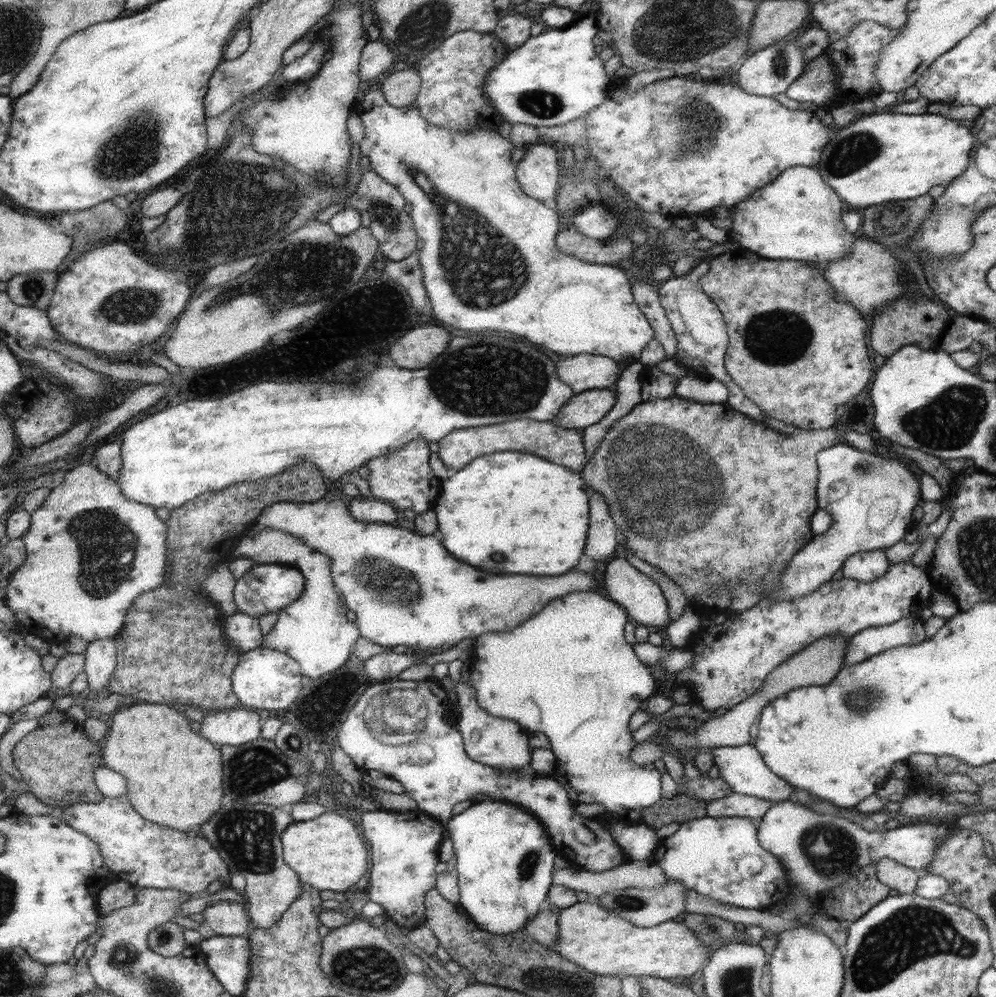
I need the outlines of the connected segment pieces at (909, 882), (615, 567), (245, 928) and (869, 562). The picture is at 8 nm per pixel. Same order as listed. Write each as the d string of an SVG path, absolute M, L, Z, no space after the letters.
M890 858L880 859L874 865L878 880L885 884L892 893L910 895L917 891L921 872L914 870L914 868L908 868L906 865L898 864Z
M615 555L606 565L604 578L608 596L621 604L625 612L629 613L629 619L632 622L644 627L652 626L657 630L671 623L668 602L660 586L650 576L636 570L628 560Z
M232 901L206 904L202 914L218 936L244 936L248 939L248 932L254 929L250 918L246 918L246 910Z
M886 549L870 550L870 552L856 552L846 558L843 575L862 582L872 582L886 575L890 570L890 562L886 556Z

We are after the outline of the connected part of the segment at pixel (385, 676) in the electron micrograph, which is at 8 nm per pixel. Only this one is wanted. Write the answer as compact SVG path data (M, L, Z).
M391 651L370 657L364 662L364 666L366 666L366 673L371 679L384 683L397 679L401 672L417 664L414 659L415 652L396 654L396 652Z

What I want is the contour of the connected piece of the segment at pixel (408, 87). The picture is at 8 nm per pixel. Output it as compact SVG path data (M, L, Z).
M407 68L390 74L381 84L382 93L396 108L412 106L421 92L421 74L416 68Z

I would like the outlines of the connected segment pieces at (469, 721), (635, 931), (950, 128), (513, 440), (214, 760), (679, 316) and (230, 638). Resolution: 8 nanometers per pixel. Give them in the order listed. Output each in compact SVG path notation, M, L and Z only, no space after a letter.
M459 658L449 662L448 676L455 684L457 682L457 686L453 690L458 696L455 704L459 711L459 722L456 727L463 736L466 755L476 763L482 763L498 770L520 770L524 766L529 769L533 756L528 743L528 730L522 728L517 721L495 717L493 714L487 713L478 704L476 692L466 682L460 681L464 668L463 661L464 658Z
M578 901L559 910L558 940L553 950L588 972L602 976L635 976L676 978L691 977L710 960L712 953L692 929L677 920L669 920L653 927L632 925L595 901Z
M877 111L874 114L862 114L845 128L833 130L816 169L846 205L863 210L876 204L919 198L938 184L948 186L969 167L974 144L976 140L973 133L959 124L959 120L928 112L902 114Z
M522 419L510 424L492 424L472 428L458 428L439 440L439 457L454 473L462 470L474 458L495 452L524 452L544 457L554 464L565 465L570 472L582 472L586 463L584 436L577 429L566 429L556 422Z
M135 702L114 716L107 747L103 750L103 758L105 766L128 778L130 800L146 820L186 832L206 823L206 820L210 820L223 805L220 802L225 791L222 788L221 751L216 750L213 742L204 738L192 732L190 722L169 705Z
M702 259L689 274L680 277L673 276L667 281L663 281L657 292L666 316L675 330L676 340L678 340L678 351L676 351L674 359L682 363L684 367L689 367L693 375L720 380L728 387L726 402L732 408L738 408L738 412L742 412L754 420L762 421L767 416L766 412L753 404L744 391L734 383L725 367L726 351L729 348L728 322L724 320L720 309L710 300L700 284L702 276L708 273L709 262L709 260Z
M236 612L225 618L224 630L226 643L238 653L255 650L263 644L258 617Z

